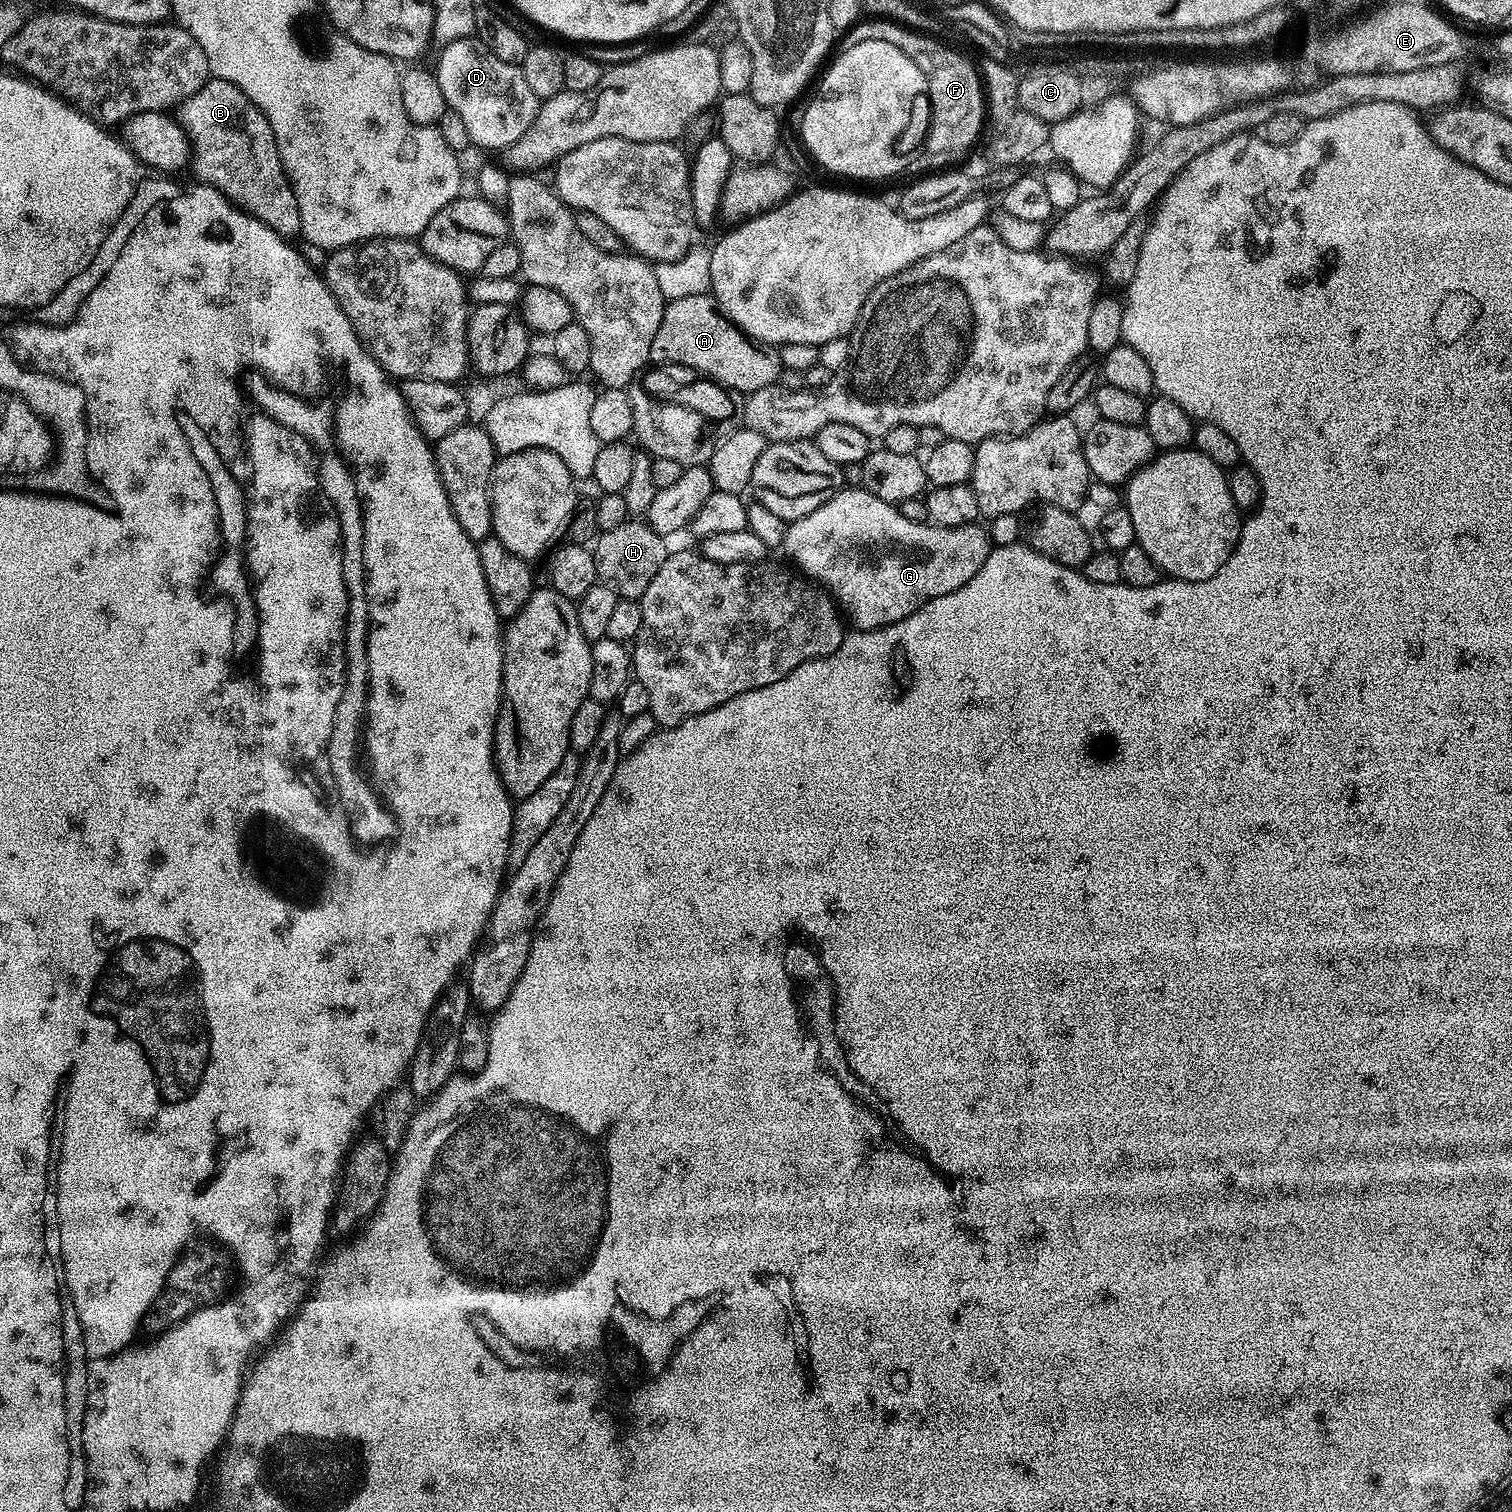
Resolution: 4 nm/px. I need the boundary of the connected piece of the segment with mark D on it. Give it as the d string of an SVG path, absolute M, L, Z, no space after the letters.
M469 38L466 40L455 40L443 45L439 49L440 57L436 60L434 71L438 78L438 86L442 86L442 94L446 98L449 109L462 123L466 125L466 134L470 134L472 144L480 148L500 148L507 150L526 130L530 130L530 122L534 122L536 112L540 109L541 101L537 100L534 90L526 83L526 74L518 64L502 62L494 53L481 44L479 39Z

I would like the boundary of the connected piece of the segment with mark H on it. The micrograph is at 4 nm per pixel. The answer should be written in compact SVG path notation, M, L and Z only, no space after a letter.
M629 518L614 530L600 532L595 537L592 557L596 563L596 578L599 583L610 586L622 600L639 600L640 595L650 586L654 574L670 554L669 541L659 536L648 523L640 518Z

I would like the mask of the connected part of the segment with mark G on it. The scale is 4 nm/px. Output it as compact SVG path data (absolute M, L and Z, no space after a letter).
M845 486L841 488L840 492L834 498L830 498L830 502L818 506L818 510L814 510L810 514L806 514L802 518L798 518L788 524L788 533L784 539L783 551L785 553L788 552L789 558L797 564L795 567L809 581L815 582L819 587L827 591L828 595L842 609L847 623L853 629L869 632L875 628L884 628L887 624L893 624L910 614L914 614L914 610L918 610L927 600L933 600L942 594L950 594L950 590L958 590L962 586L966 586L966 582L970 582L970 578L974 578L974 574L978 574L978 570L982 570L982 562L986 562L990 551L988 536L980 527L979 523L975 523L958 526L957 528L938 528L931 522L926 524L910 522L910 518L902 518L897 505L882 502L882 498L874 498L874 494L870 494L862 486Z

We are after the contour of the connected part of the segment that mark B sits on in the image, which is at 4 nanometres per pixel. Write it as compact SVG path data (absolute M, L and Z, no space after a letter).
M210 78L202 86L202 90L198 90L198 94L194 94L180 105L178 119L192 144L190 168L191 171L196 171L195 179L199 183L209 184L225 200L235 204L246 214L258 218L258 222L270 226L280 236L300 236L298 198L294 198L292 184L284 173L282 158L278 154L278 142L274 142L274 130L270 130L266 114L262 114L262 110L258 110L258 106L254 106L254 102L250 102L246 94L238 90L238 86L225 80Z

